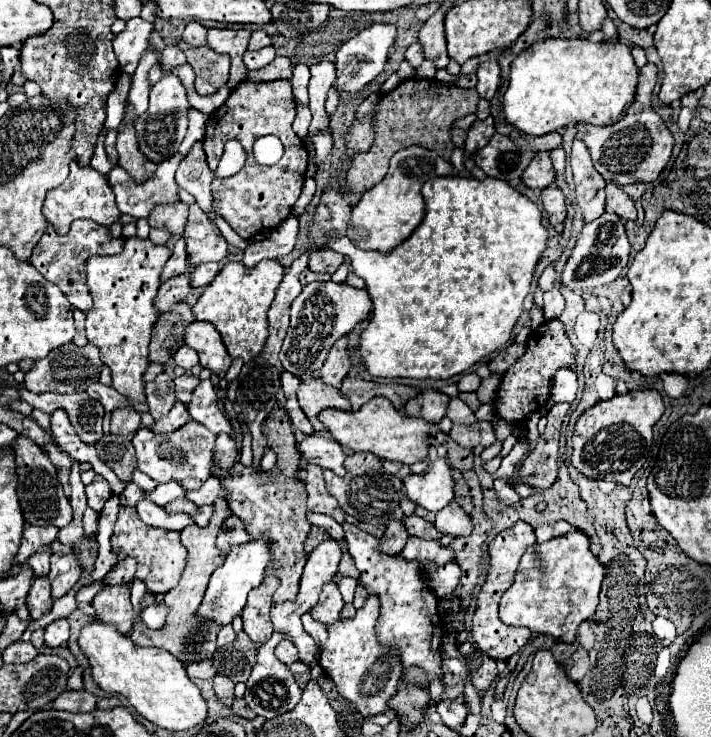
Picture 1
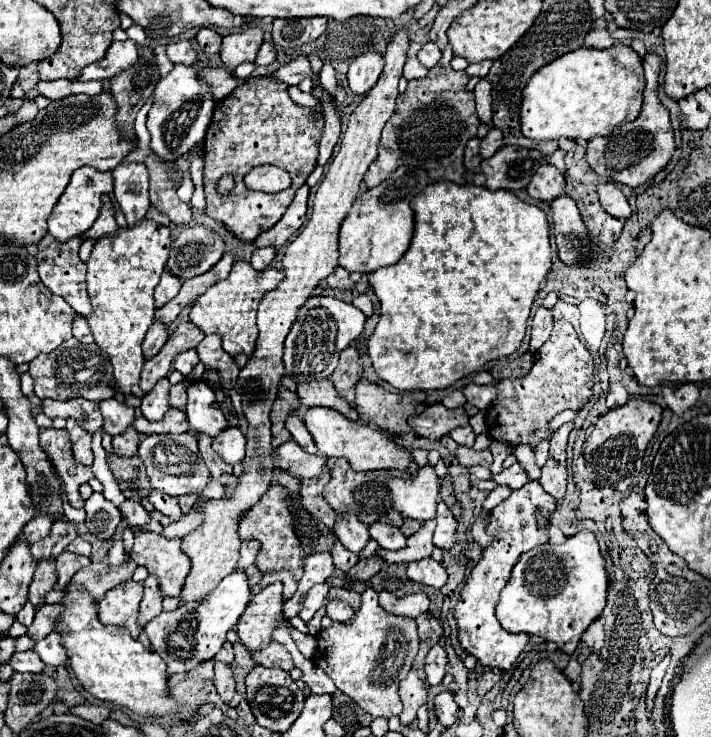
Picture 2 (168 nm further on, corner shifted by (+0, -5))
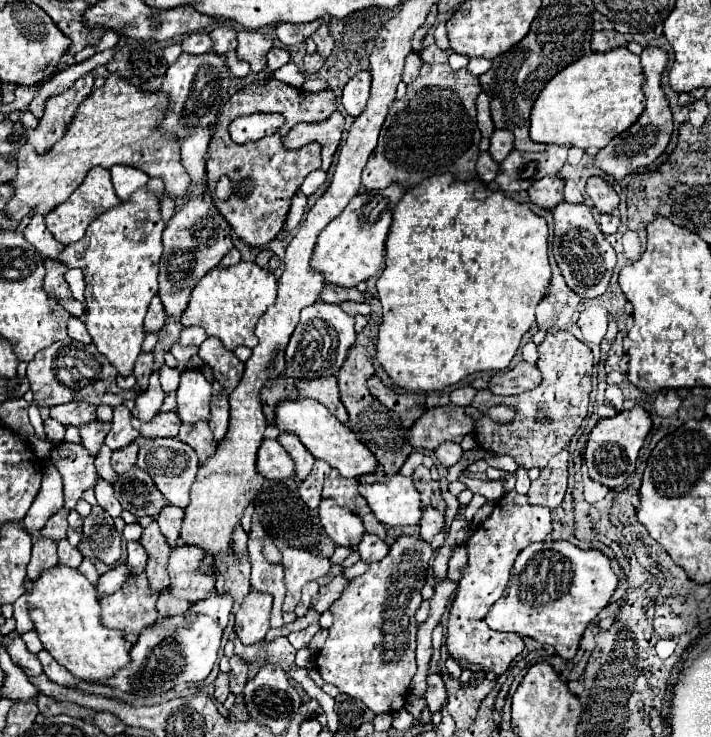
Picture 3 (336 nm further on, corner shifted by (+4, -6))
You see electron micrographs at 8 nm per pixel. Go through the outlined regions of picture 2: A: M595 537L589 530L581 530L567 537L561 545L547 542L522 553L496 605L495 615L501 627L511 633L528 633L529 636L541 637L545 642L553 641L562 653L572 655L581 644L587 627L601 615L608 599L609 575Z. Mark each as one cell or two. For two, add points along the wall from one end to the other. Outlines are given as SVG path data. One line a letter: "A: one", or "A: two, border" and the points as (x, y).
A: one

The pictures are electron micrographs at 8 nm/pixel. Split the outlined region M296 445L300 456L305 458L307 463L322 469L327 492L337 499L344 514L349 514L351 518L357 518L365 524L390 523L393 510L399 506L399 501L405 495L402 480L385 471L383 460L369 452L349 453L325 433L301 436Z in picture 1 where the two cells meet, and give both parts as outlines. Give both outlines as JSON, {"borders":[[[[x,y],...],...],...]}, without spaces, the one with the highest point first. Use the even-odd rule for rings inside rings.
{"borders":[[[[328,434],[301,436],[296,445],[300,456],[305,458],[307,463],[317,465],[321,469],[332,470],[338,476],[344,476],[346,470],[343,464],[349,452]]],[[[356,452],[349,453],[344,460],[343,466],[346,470],[344,476],[338,476],[332,470],[322,469],[327,492],[337,499],[344,514],[349,514],[351,518],[357,518],[359,522],[365,522],[365,524],[388,525],[390,523],[393,510],[399,506],[399,501],[405,495],[402,480],[385,471],[383,462],[369,452]]]]}

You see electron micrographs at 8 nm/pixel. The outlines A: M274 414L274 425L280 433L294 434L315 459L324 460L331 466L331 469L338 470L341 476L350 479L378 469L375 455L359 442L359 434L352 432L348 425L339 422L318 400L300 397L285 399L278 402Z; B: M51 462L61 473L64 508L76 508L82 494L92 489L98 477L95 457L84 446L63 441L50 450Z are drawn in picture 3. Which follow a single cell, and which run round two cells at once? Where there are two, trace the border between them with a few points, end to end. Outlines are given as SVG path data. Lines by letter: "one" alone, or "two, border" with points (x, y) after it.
A: one
B: one

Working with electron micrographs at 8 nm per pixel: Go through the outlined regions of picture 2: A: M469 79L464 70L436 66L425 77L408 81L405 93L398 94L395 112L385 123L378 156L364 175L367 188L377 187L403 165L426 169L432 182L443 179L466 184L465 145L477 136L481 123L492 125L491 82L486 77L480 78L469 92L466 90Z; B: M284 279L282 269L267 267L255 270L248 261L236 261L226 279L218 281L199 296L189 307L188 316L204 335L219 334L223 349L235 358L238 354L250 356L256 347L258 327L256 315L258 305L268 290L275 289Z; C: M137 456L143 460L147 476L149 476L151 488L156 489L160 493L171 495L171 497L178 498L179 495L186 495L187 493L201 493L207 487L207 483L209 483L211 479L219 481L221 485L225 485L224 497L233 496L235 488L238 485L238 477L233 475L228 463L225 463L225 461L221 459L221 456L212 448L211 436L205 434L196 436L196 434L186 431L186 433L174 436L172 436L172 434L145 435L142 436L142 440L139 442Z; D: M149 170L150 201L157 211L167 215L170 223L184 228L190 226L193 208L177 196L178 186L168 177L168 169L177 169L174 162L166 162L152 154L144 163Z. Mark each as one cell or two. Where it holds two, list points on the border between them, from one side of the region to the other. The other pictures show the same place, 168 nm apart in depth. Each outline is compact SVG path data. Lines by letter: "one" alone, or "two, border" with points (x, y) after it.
A: two, border (472, 91), (476, 114), (482, 122)
B: one
C: two, border (198, 436), (198, 453), (204, 462), (210, 479)
D: one

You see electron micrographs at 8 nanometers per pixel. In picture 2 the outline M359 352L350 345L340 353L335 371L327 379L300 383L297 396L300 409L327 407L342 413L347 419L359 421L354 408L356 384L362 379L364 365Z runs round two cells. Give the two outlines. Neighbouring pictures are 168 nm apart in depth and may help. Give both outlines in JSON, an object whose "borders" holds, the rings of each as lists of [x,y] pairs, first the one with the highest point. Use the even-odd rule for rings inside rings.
{"borders":[[[[350,345],[341,351],[337,368],[328,377],[337,393],[351,406],[354,406],[356,384],[362,379],[364,369],[362,360],[357,349]]],[[[327,379],[312,380],[311,382],[298,384],[296,392],[300,409],[327,407],[342,413],[347,419],[359,421],[360,416],[354,406],[339,395],[332,381]]]]}

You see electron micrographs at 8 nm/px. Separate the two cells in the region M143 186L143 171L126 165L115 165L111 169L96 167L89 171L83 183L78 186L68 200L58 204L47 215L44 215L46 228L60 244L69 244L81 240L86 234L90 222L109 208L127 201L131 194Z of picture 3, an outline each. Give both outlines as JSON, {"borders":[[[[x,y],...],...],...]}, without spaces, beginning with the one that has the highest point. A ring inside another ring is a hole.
{"borders":[[[[115,165],[110,169],[112,183],[120,201],[127,201],[131,194],[143,186],[143,171],[126,165]]],[[[93,168],[84,178],[83,183],[78,186],[78,190],[75,190],[68,200],[58,204],[47,215],[44,215],[46,228],[60,244],[66,245],[81,240],[86,234],[86,228],[90,222],[101,214],[101,211],[113,208],[117,204],[120,204],[120,199],[113,187],[110,169]]]]}

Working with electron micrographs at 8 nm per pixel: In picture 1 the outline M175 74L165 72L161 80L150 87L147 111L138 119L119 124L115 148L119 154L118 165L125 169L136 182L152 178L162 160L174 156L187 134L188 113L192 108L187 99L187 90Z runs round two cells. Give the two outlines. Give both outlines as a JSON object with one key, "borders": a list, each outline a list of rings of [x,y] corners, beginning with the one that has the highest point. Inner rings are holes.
{"borders":[[[[165,72],[161,80],[150,87],[147,111],[136,119],[136,137],[140,151],[147,156],[148,160],[156,164],[174,156],[187,134],[189,120],[187,112],[192,106],[187,99],[187,90],[181,83],[177,75]]],[[[132,120],[128,123],[122,121],[119,124],[115,148],[119,154],[118,165],[125,169],[134,181],[143,182],[153,177],[158,164],[148,160],[140,151],[135,123],[136,120]]]]}

